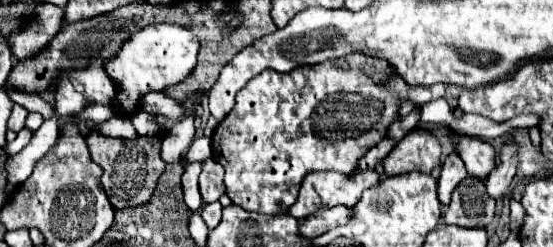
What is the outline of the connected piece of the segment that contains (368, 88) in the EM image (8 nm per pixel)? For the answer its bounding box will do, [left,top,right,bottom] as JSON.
[213,54,445,214]

